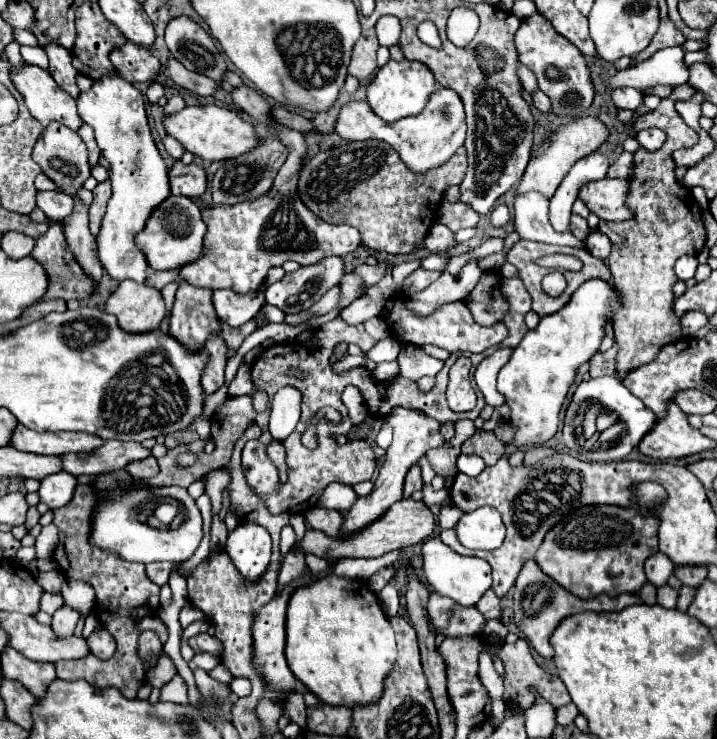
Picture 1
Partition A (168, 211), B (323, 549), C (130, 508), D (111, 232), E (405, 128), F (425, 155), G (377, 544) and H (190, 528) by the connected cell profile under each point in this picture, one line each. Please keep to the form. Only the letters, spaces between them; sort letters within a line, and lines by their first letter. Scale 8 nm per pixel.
A
B G
C H
D
E F

